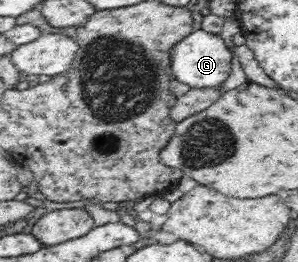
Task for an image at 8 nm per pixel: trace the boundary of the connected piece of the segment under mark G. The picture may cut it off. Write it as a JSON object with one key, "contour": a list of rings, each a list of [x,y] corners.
{"contour":[[[203,29],[191,31],[191,34],[170,48],[170,73],[173,79],[190,88],[215,88],[231,76],[232,55],[233,49],[219,35]]]}

